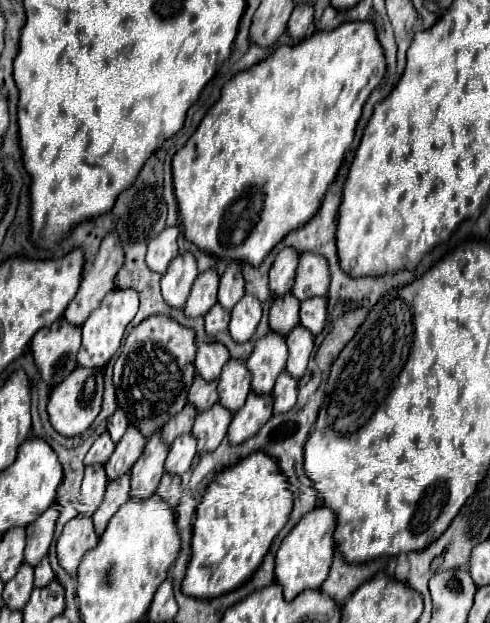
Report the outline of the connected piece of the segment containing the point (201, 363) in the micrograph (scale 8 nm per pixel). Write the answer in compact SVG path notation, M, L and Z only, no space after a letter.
M208 342L208 344L198 346L194 366L196 366L196 372L202 378L216 380L220 376L220 372L222 372L222 366L228 360L230 360L228 348L222 342Z

